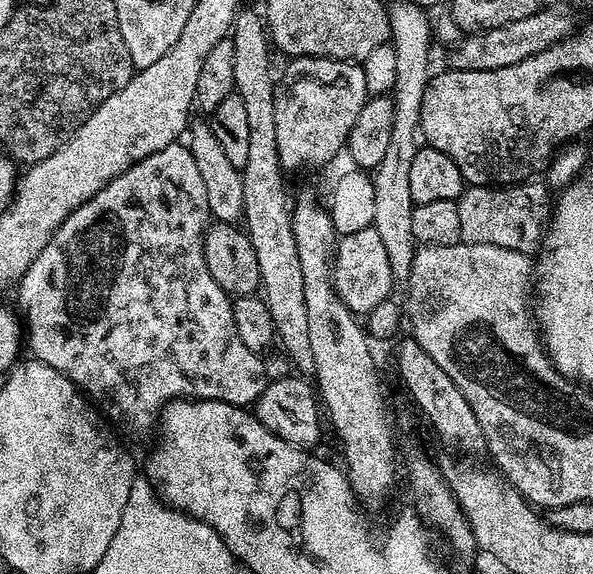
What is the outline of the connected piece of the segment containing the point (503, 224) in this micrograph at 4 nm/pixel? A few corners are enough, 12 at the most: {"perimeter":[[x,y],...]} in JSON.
{"perimeter":[[539,179],[468,186],[465,244],[534,254],[553,211]]}

